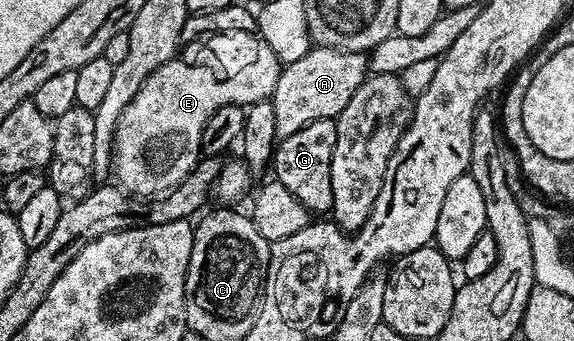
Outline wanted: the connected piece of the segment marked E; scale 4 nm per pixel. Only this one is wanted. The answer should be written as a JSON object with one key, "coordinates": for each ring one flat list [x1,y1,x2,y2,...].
{"coordinates":[[226,32,215,35,216,47,212,50,212,58,204,58,201,62,194,59,184,59,183,56,171,58,162,68,158,68,138,88,138,96,126,104,126,112,116,125,116,139,112,142,111,177,115,185,124,191,125,195,135,196,140,200,152,200,157,196,167,195,200,161,202,155,202,128,206,128,206,120,214,116,214,112,223,106,243,106,253,102,263,102,271,99,274,88,278,84,278,76,282,64,274,52,270,52,270,44,263,42,256,32]]}

